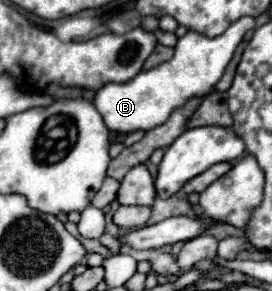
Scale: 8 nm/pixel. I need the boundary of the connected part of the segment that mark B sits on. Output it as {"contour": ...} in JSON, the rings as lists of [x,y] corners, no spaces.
{"contour":[[[251,16],[239,18],[233,22],[221,36],[209,38],[195,30],[189,30],[183,38],[179,38],[175,46],[175,56],[169,62],[163,62],[151,70],[139,72],[133,80],[125,84],[107,84],[95,94],[95,108],[103,116],[105,124],[113,132],[135,132],[135,130],[151,130],[171,116],[175,108],[181,108],[191,98],[203,98],[211,94],[221,80],[235,48],[243,40],[247,30],[255,28],[255,20]]]}

